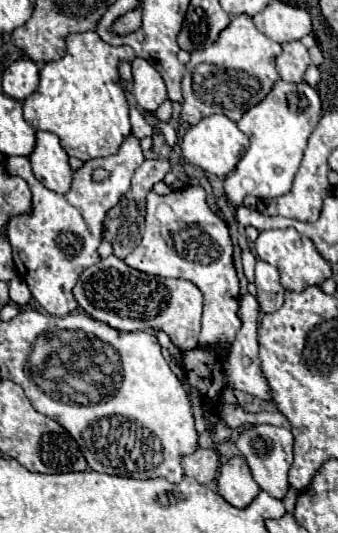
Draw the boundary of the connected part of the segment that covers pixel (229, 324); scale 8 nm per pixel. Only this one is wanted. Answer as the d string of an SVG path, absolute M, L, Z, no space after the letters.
M190 185L168 195L148 193L144 235L140 245L124 259L130 267L158 277L178 277L192 281L204 295L204 315L200 347L208 347L220 355L230 351L236 333L242 327L240 319L240 283L232 259L232 241L228 225L208 207L206 191Z

